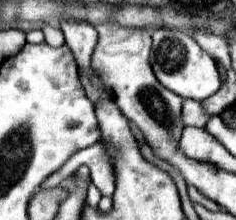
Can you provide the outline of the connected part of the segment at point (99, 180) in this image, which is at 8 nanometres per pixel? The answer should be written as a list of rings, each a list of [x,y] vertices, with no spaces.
[[[98,141],[88,148],[78,151],[71,156],[60,170],[54,172],[42,185],[43,188],[57,187],[73,175],[82,165],[90,170],[92,183],[99,189],[102,196],[112,196],[115,190],[115,175],[110,161],[111,151],[107,145]]]

